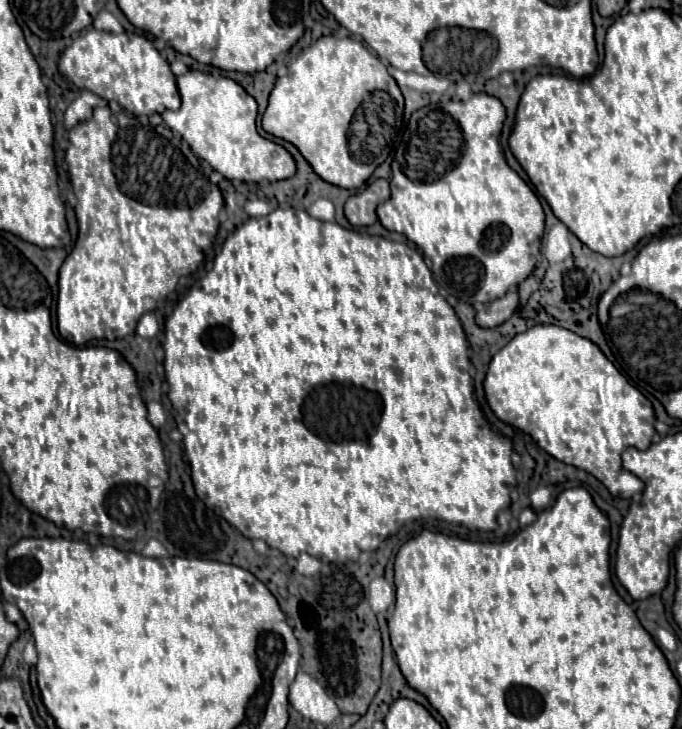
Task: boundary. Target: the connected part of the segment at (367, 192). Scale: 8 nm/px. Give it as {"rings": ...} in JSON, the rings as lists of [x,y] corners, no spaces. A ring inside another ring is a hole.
{"rings":[[[375,180],[363,192],[349,196],[345,202],[345,216],[353,226],[371,226],[377,222],[375,208],[383,200],[381,184],[383,180]]]}

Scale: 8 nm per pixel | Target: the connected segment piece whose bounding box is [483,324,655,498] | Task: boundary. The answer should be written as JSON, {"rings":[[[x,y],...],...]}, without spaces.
{"rings":[[[539,324],[517,334],[505,348],[501,348],[485,376],[485,396],[491,410],[507,424],[527,432],[553,458],[573,464],[597,480],[601,480],[613,496],[631,498],[643,492],[645,484],[635,474],[623,470],[621,452],[627,446],[647,448],[655,434],[653,404],[613,366],[611,360],[591,340],[553,324]]]}

